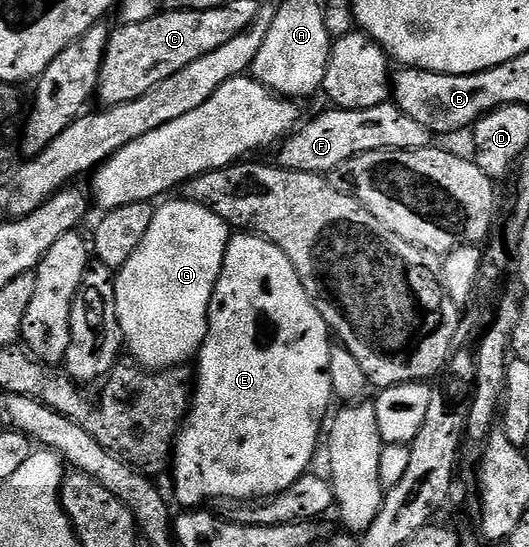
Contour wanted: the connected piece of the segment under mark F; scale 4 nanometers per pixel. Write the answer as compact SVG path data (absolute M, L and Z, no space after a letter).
M394 101L373 105L373 109L353 109L352 111L327 109L324 115L319 115L316 119L305 123L278 144L278 166L290 171L326 176L345 161L361 153L416 151L422 147L432 146L433 143L431 131L425 129L425 125L413 121L413 117L401 113L401 109Z

